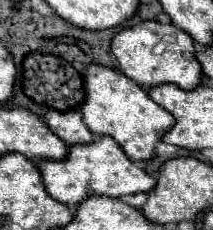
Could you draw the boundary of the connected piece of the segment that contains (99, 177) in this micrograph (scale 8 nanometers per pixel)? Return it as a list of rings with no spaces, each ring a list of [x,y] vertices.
[[[100,137],[90,145],[72,145],[64,161],[42,161],[40,173],[46,191],[52,195],[52,199],[64,205],[80,205],[84,199],[94,195],[120,199],[124,195],[148,193],[156,187],[156,179],[132,163],[110,137]]]

